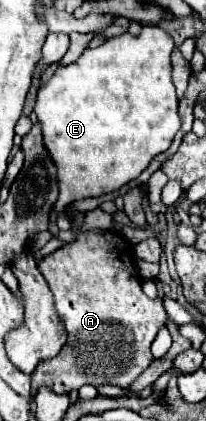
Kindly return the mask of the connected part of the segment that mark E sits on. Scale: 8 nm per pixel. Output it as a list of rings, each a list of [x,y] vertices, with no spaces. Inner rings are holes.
[[[143,26],[139,36],[129,32],[105,40],[97,48],[87,48],[79,60],[55,70],[39,88],[35,114],[43,126],[43,140],[57,164],[59,197],[50,212],[50,224],[73,200],[101,196],[135,180],[159,152],[165,152],[181,126],[177,112],[177,92],[171,78],[171,52],[175,42],[161,26]]]

